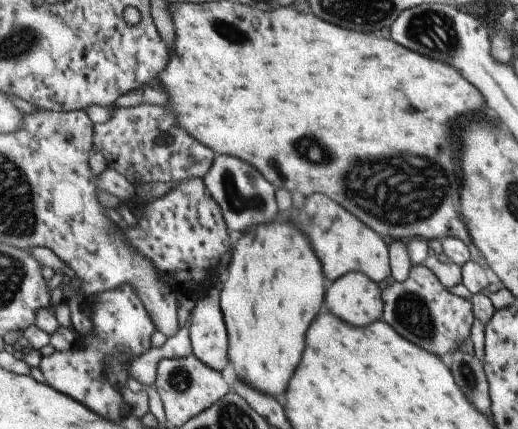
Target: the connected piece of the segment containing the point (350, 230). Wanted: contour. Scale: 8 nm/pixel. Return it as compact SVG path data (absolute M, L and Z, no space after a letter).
M313 194L305 200L305 206L293 212L293 222L305 236L311 238L313 250L321 258L330 283L339 281L350 273L365 274L375 283L392 276L390 248L375 230L328 195Z

